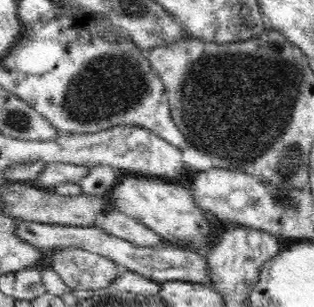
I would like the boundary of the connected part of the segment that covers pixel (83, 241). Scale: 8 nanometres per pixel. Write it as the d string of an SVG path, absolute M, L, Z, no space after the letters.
M19 220L16 234L24 242L47 253L59 247L80 248L97 253L102 257L115 261L123 270L133 271L156 282L187 281L208 285L210 281L207 261L203 258L202 254L192 250L172 247L156 250L147 246L136 246L124 239L110 235L97 227L50 225L30 220Z

